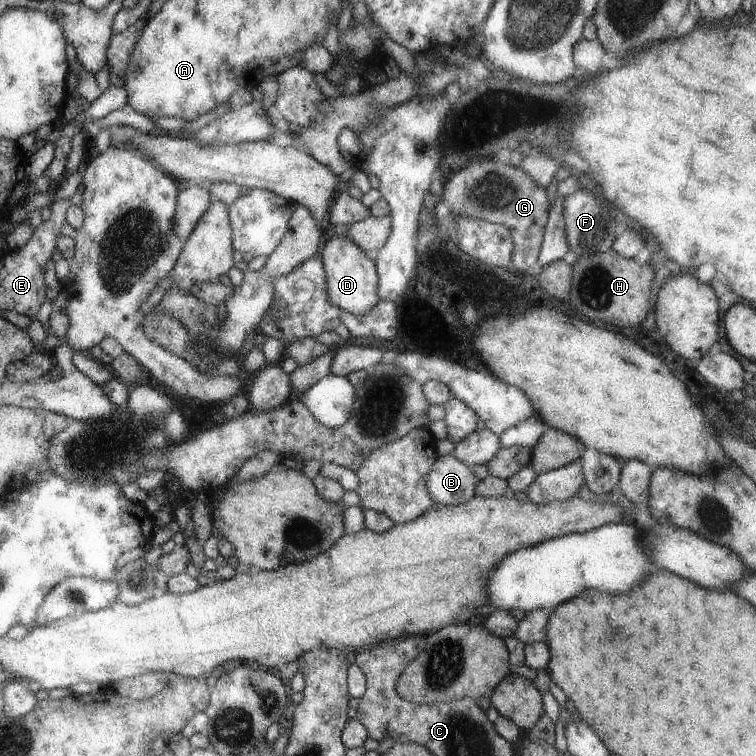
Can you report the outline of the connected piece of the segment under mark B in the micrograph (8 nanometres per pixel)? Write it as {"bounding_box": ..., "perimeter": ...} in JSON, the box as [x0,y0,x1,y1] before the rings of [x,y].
{"bounding_box":[424,454,480,503],"perimeter":[[[450,454],[438,456],[424,476],[426,493],[436,503],[464,503],[473,496],[475,485],[480,481],[472,468]]]}

